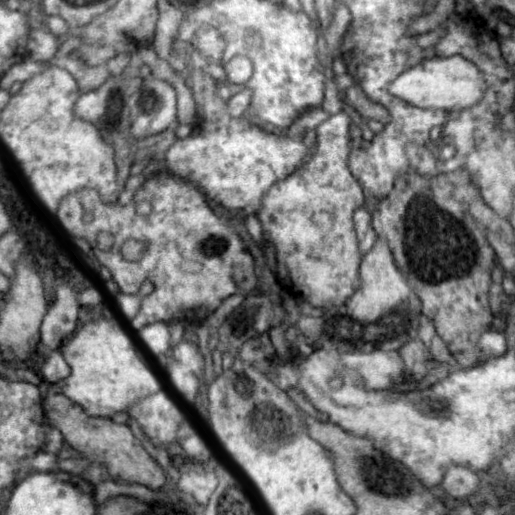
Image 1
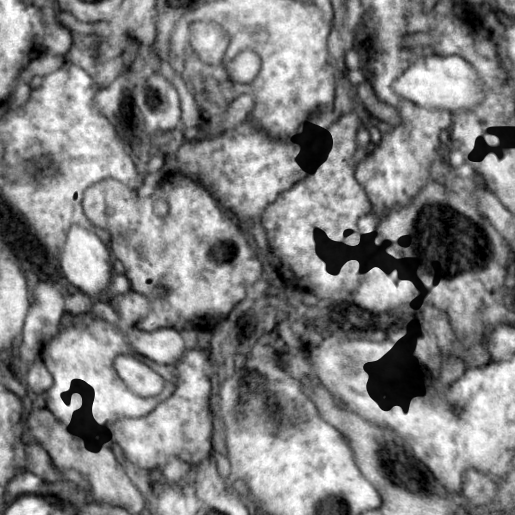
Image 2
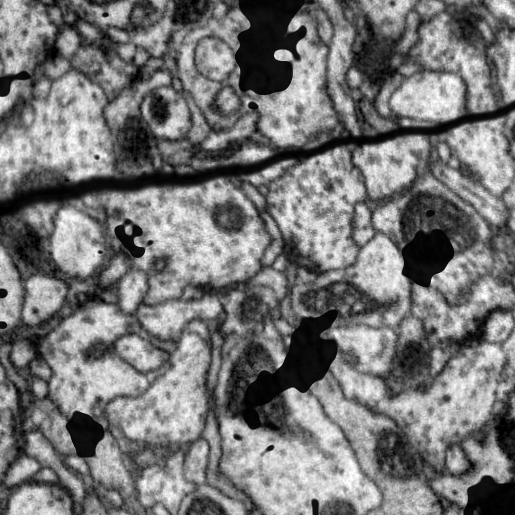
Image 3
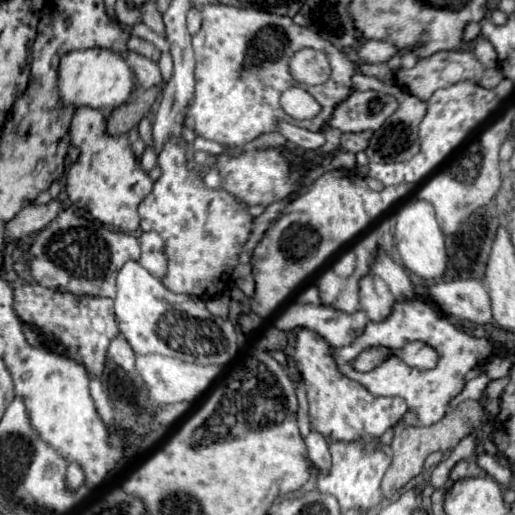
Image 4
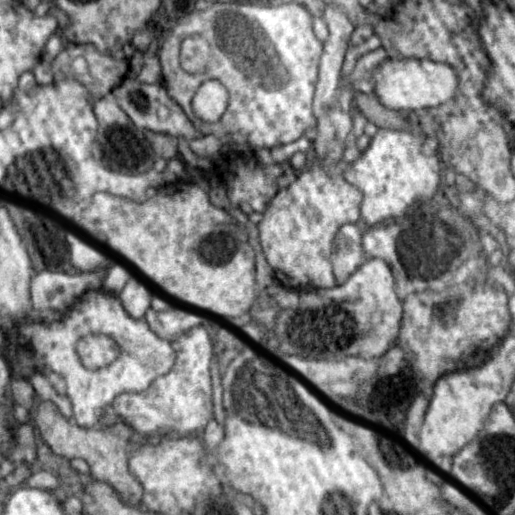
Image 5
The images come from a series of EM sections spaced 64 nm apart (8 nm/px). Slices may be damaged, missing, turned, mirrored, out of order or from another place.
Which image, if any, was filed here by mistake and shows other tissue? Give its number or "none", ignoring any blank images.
none

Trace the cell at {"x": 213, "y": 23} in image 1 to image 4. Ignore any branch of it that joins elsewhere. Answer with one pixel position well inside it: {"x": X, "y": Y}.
{"x": 239, "y": 61}

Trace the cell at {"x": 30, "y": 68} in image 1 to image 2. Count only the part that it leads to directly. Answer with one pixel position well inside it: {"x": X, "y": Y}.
{"x": 41, "y": 66}

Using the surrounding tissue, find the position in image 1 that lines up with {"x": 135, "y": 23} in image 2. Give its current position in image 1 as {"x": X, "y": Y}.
{"x": 133, "y": 22}

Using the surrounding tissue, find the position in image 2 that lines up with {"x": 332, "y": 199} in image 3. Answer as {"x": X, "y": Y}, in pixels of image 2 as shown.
{"x": 330, "y": 217}

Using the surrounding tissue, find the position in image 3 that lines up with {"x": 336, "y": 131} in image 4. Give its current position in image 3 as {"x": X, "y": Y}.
{"x": 194, "y": 135}

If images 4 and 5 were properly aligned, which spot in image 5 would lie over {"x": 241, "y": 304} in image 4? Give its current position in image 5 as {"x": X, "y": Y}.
{"x": 268, "y": 298}

